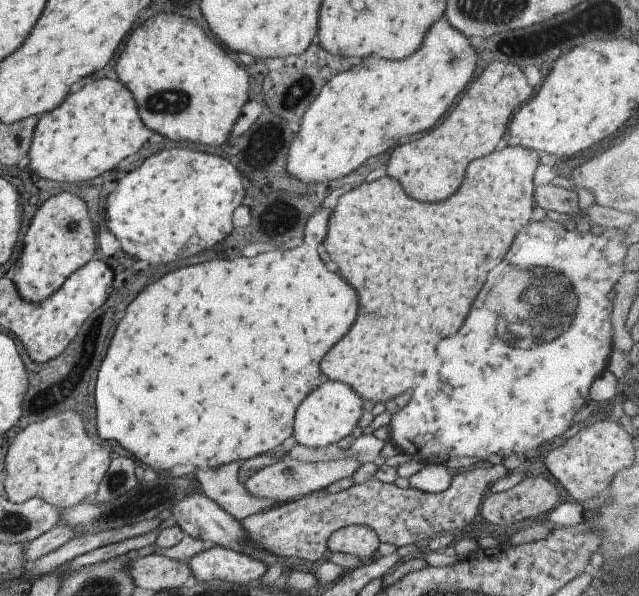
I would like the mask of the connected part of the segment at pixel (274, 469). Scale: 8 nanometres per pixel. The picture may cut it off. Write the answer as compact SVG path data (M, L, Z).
M285 458L254 472L244 482L245 491L255 499L263 498L272 502L295 500L299 495L306 496L312 491L323 490L329 483L350 475L359 464L351 458L327 463L306 463Z

